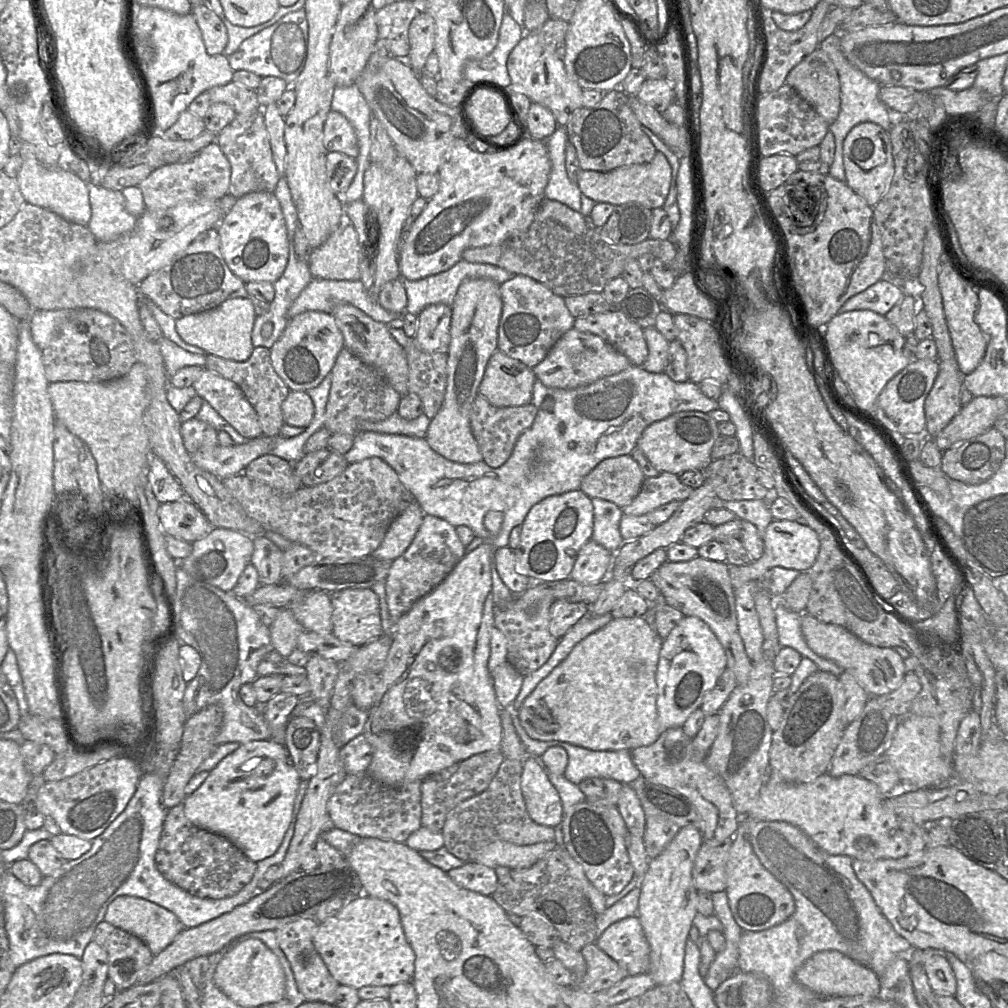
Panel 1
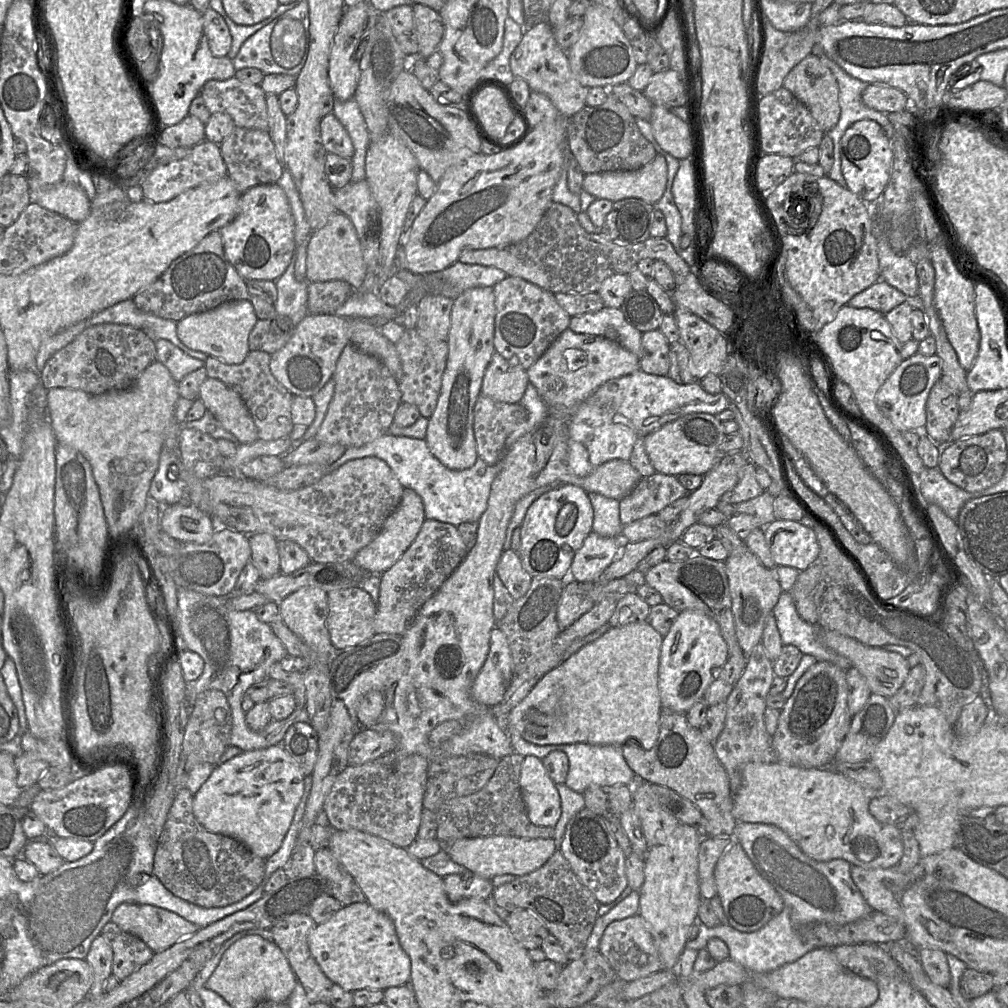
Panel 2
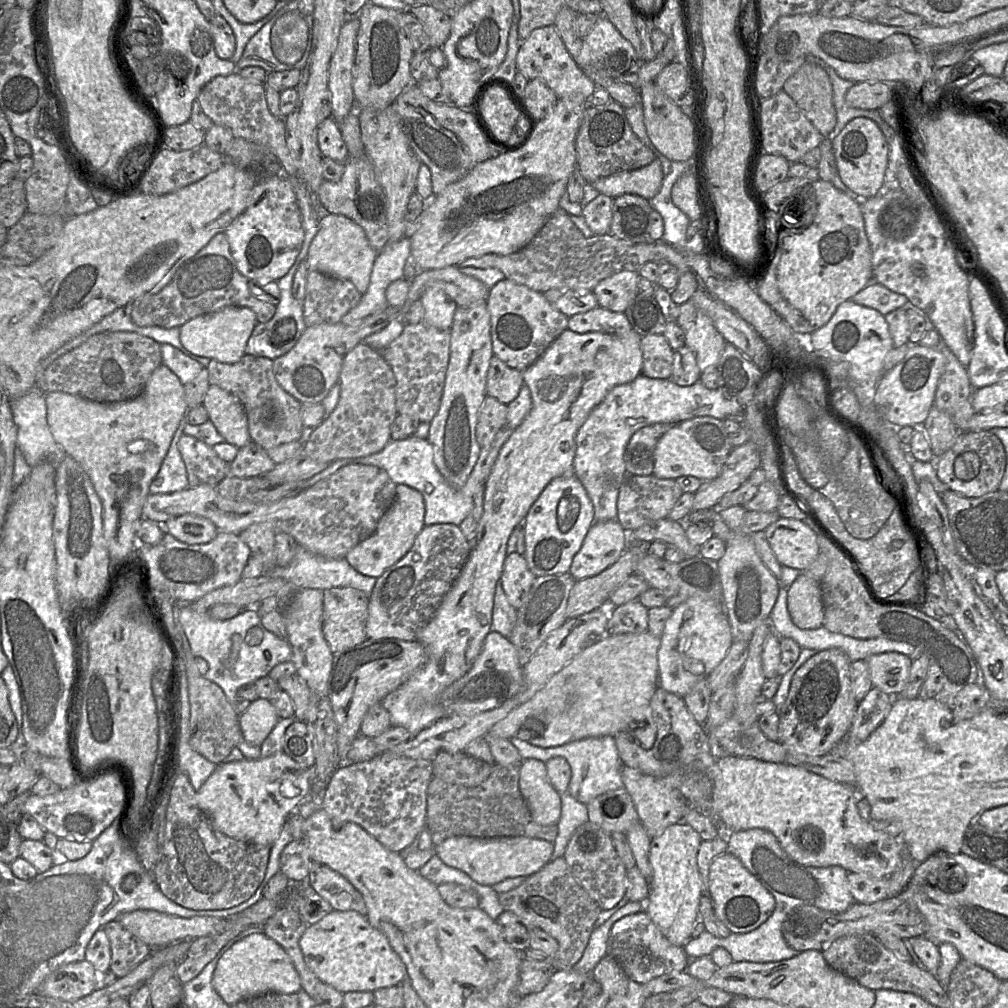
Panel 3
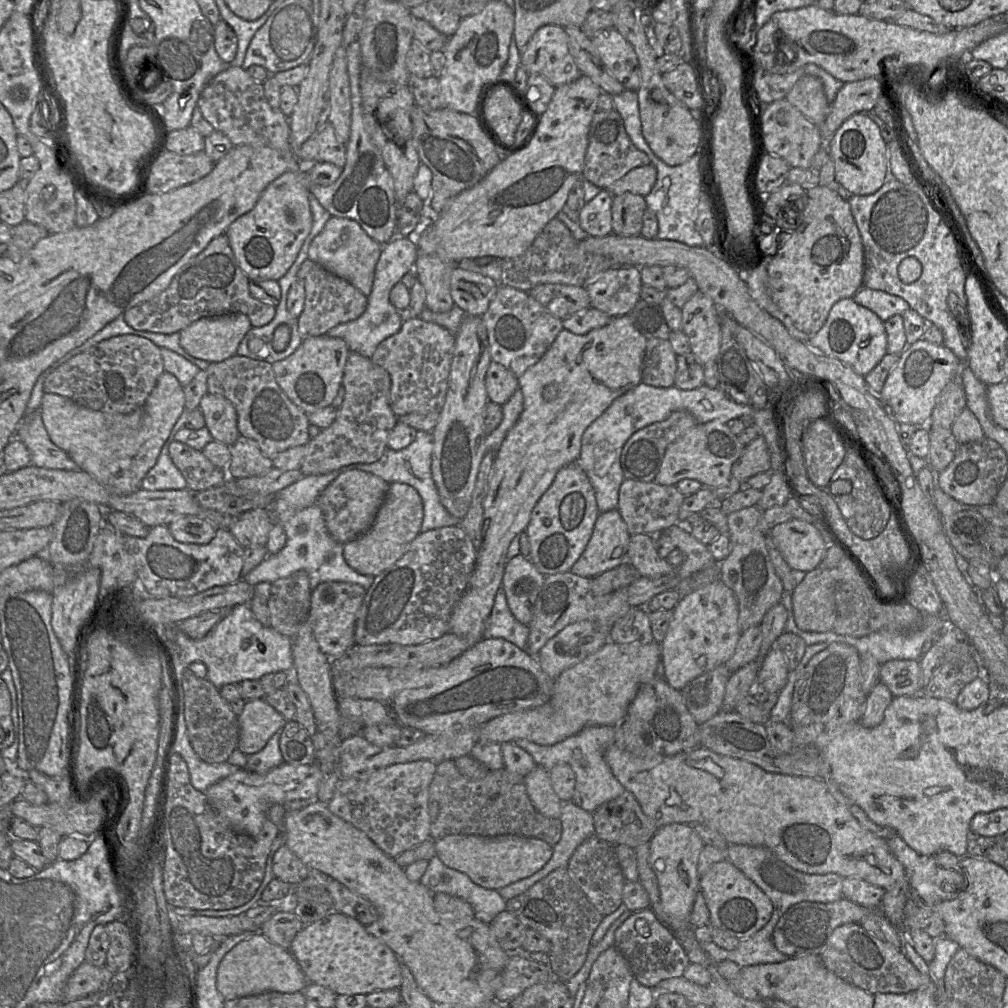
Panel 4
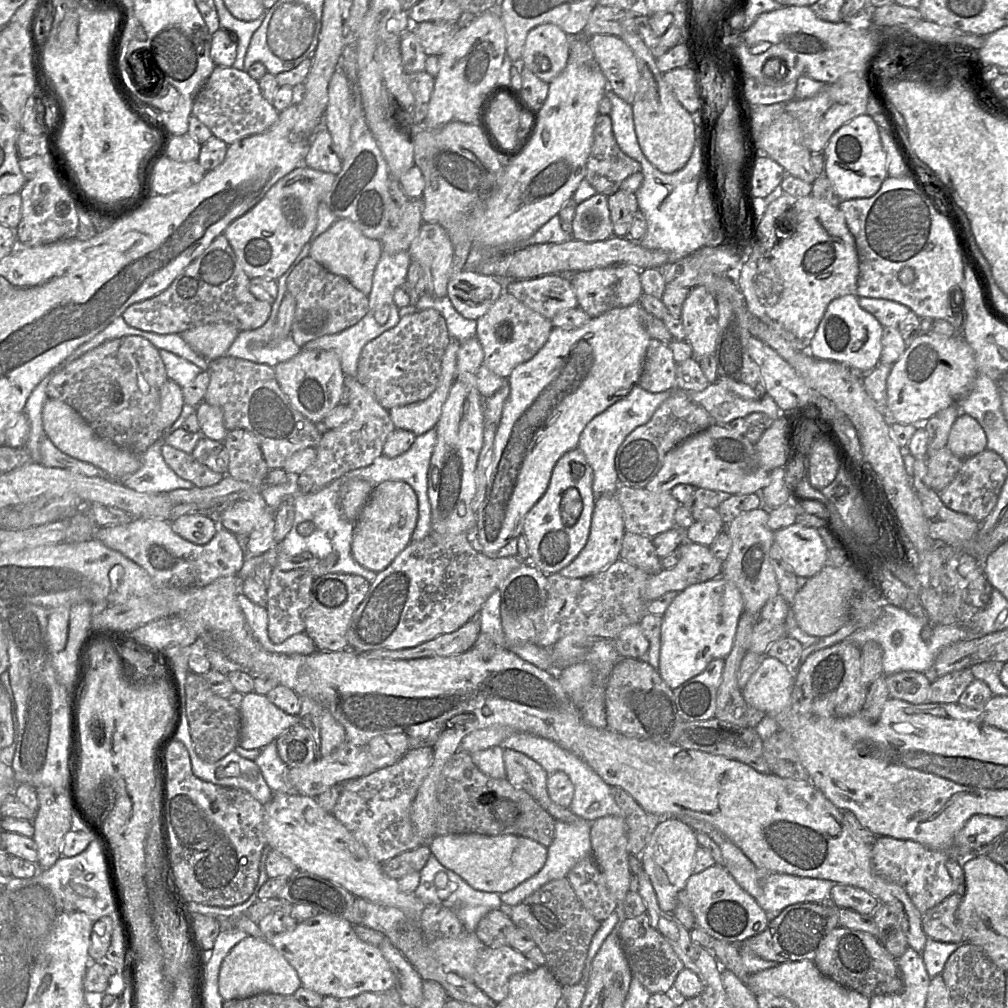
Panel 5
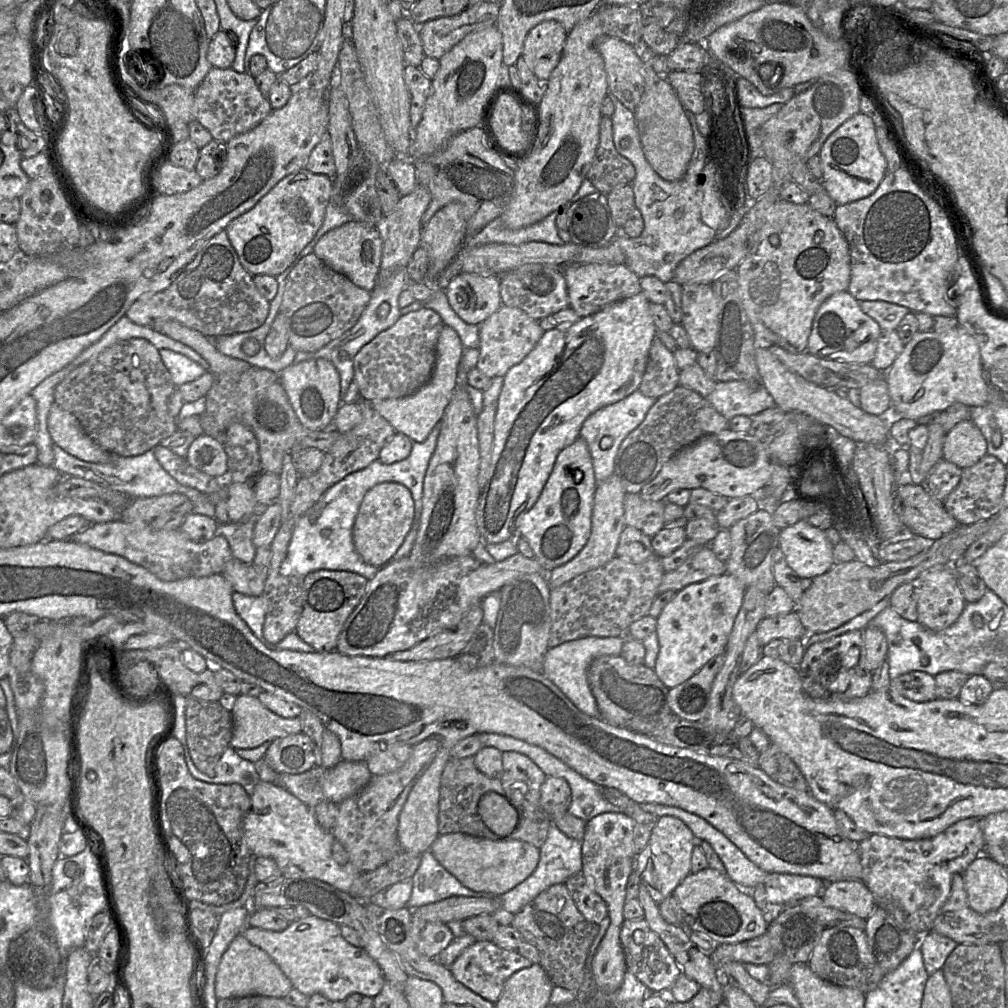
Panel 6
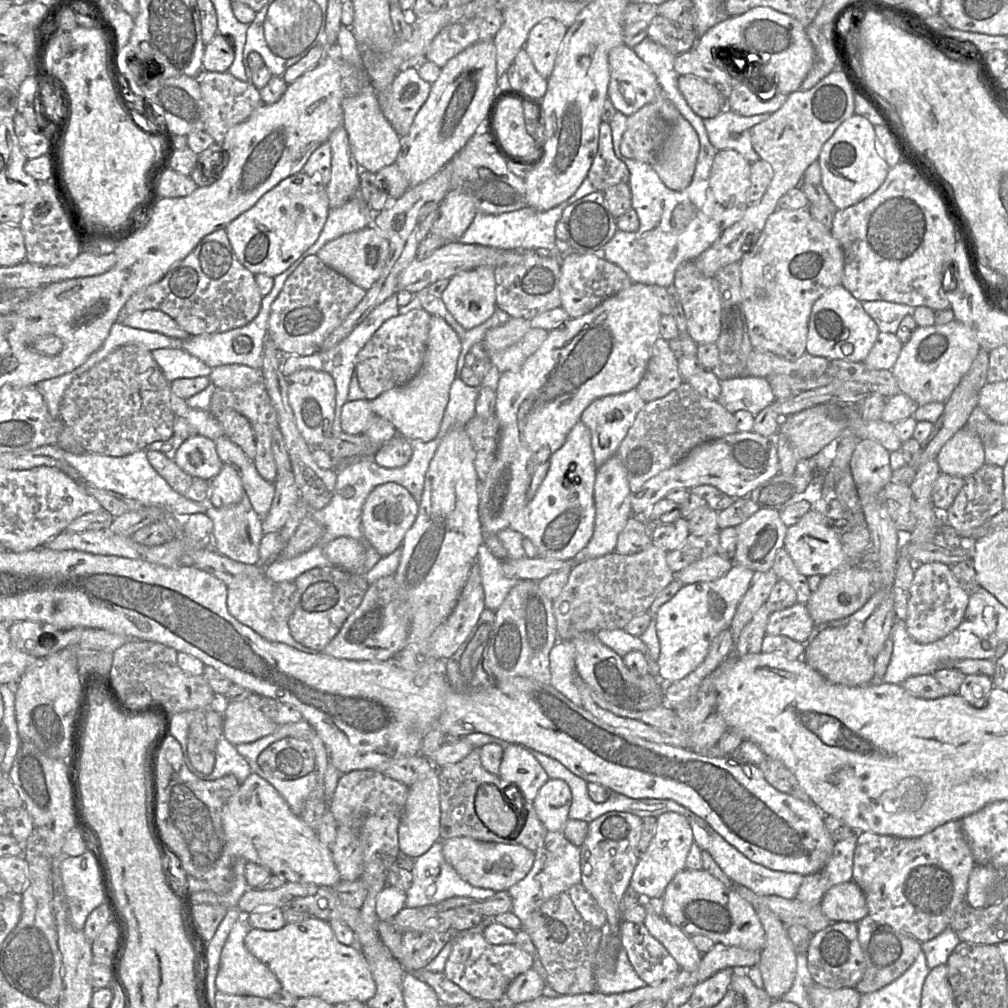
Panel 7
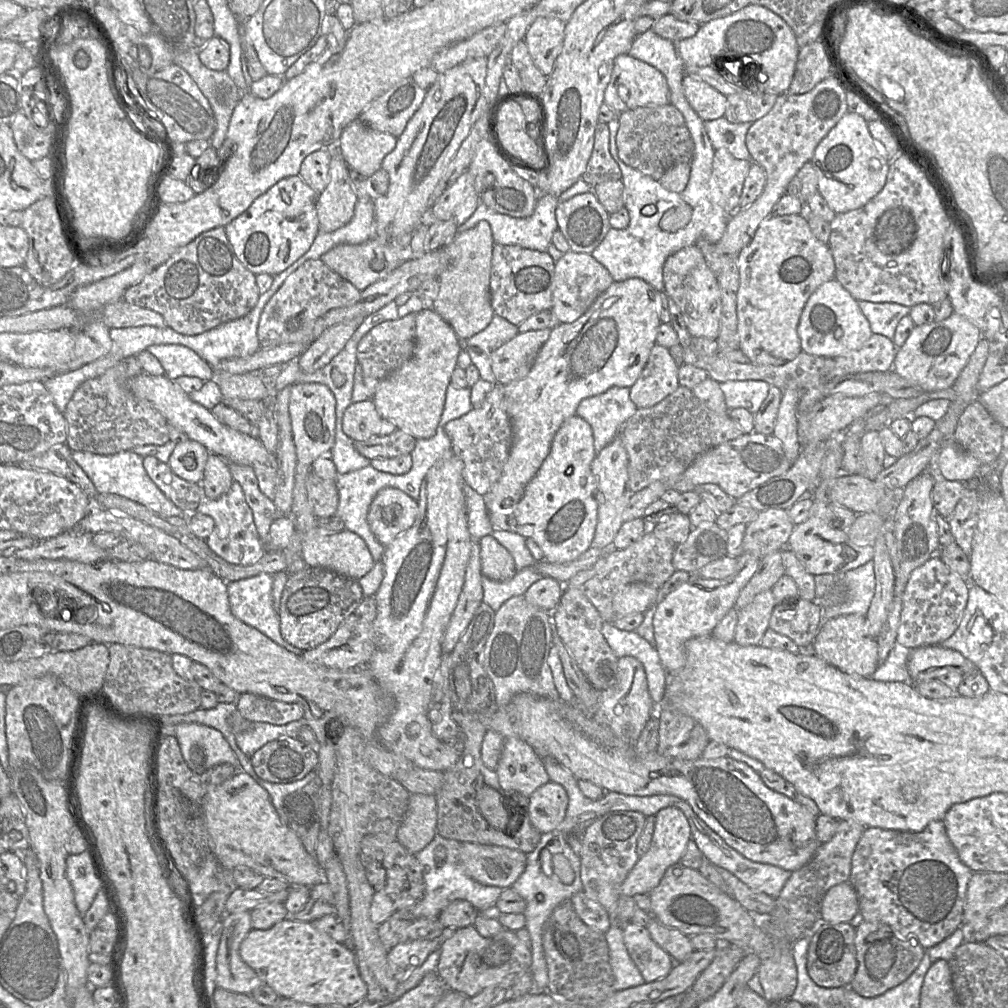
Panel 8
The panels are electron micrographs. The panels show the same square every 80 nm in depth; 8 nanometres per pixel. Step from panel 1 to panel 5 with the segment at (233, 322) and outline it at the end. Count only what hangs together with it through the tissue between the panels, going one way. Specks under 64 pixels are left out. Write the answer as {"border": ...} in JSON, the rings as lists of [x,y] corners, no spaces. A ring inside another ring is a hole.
{"border":[[[229,323],[204,324],[185,330],[182,339],[199,355],[212,361],[227,355],[240,330]]]}

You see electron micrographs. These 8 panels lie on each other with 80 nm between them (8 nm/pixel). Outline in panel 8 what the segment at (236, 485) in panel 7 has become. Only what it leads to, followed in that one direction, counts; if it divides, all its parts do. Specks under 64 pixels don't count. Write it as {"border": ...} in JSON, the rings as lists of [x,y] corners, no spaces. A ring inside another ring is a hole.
{"border":[[[210,453],[201,481],[204,498],[220,498],[230,490],[233,482],[228,463],[220,456]]]}

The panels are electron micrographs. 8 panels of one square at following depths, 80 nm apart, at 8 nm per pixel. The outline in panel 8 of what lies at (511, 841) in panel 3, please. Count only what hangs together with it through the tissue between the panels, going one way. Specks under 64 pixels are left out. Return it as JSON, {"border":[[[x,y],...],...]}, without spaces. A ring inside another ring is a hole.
{"border":[[[462,842],[460,862],[473,880],[507,889],[524,872],[527,854],[502,846]]]}

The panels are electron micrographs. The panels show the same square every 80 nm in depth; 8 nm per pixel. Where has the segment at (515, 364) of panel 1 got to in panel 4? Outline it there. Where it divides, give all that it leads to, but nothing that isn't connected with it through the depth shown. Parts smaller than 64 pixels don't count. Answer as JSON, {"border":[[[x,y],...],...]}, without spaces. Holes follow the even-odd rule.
{"border":[[[491,361],[485,376],[488,400],[505,404],[518,389],[518,377],[502,364]]]}

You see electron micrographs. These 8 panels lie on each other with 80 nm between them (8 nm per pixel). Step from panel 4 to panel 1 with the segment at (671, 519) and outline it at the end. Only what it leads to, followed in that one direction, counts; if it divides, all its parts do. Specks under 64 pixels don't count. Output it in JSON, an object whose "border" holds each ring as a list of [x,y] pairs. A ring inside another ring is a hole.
{"border":[[[660,472],[658,476],[645,478],[638,495],[622,511],[629,516],[646,515],[671,501],[686,500],[693,491],[680,481],[678,475]]]}

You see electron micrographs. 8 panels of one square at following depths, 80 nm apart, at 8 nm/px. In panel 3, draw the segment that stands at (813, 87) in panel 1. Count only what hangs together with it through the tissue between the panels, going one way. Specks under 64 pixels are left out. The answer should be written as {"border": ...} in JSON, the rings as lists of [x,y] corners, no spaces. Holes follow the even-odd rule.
{"border":[[[804,63],[783,86],[806,118],[825,138],[834,129],[836,111],[828,74],[815,63]]]}

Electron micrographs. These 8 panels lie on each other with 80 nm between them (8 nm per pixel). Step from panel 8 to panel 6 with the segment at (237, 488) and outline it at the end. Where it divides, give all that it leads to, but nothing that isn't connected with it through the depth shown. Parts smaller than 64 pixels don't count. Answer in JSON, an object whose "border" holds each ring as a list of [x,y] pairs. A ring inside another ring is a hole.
{"border":[[[259,506],[249,517],[235,523],[219,523],[217,535],[224,536],[230,546],[234,558],[251,564],[256,555],[256,547],[252,542],[255,522],[259,516]]]}

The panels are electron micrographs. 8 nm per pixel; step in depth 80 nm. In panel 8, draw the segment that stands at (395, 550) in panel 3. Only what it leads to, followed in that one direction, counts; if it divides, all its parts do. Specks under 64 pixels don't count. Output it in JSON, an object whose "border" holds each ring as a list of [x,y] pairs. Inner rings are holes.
{"border":[[[386,487],[373,498],[367,521],[377,540],[385,547],[413,526],[418,509],[418,502],[404,491]]]}

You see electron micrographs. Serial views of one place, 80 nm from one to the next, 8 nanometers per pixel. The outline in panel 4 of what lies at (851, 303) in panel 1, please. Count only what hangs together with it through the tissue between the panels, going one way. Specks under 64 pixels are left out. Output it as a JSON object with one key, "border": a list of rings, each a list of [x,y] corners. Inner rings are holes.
{"border":[[[864,286],[854,294],[853,300],[874,312],[883,322],[910,309],[908,303],[901,297]]]}

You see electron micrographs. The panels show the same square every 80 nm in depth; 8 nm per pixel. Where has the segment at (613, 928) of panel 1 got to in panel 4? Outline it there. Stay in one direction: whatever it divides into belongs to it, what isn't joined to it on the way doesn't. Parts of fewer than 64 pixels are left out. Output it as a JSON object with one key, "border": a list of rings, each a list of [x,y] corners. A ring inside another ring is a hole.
{"border":[[[651,908],[633,913],[620,925],[615,931],[614,946],[629,963],[633,977],[651,989],[664,979],[682,976],[689,964],[683,947]]]}

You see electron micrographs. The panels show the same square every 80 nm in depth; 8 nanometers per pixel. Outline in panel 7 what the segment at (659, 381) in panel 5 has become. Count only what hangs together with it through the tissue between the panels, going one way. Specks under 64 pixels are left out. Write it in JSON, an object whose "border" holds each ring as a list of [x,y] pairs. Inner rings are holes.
{"border":[[[659,337],[653,345],[645,373],[636,387],[646,403],[666,396],[683,382],[677,360],[668,341]]]}

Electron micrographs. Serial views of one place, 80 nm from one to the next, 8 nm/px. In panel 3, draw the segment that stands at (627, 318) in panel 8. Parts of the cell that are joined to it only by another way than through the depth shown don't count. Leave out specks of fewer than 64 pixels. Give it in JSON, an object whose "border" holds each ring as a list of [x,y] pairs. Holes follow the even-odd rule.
{"border":[[[566,328],[543,354],[523,371],[524,385],[531,393],[531,409],[501,447],[486,481],[484,509],[478,524],[474,548],[471,549],[465,565],[443,598],[436,614],[417,636],[417,641],[425,649],[427,662],[381,701],[389,714],[391,727],[404,727],[415,737],[436,721],[448,716],[442,704],[443,691],[470,670],[491,631],[495,588],[502,575],[510,535],[517,527],[522,527],[532,504],[554,478],[574,474],[576,434],[590,412],[602,402],[613,387],[631,382],[641,374],[640,342],[641,336],[634,330],[614,335],[603,332],[580,334]]]}

